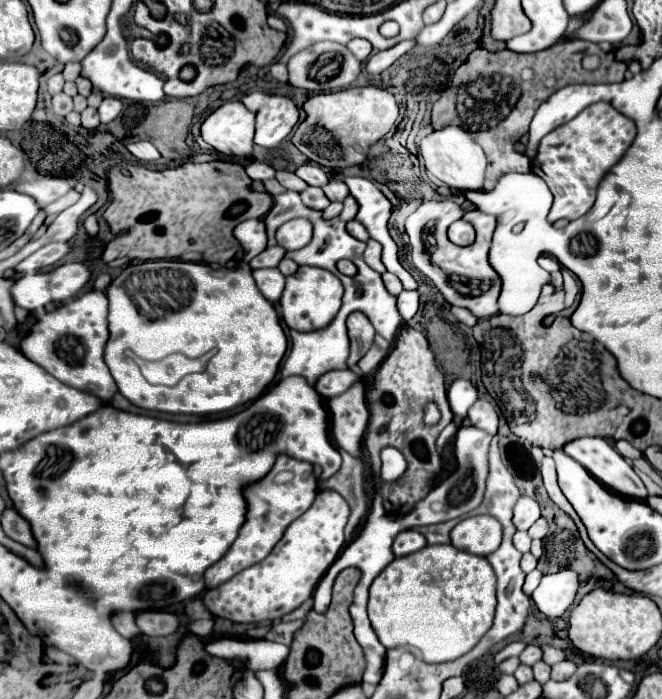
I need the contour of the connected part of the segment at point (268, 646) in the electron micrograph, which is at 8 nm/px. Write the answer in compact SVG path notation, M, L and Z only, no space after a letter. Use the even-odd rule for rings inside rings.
M220 637L204 645L204 649L222 659L242 659L250 663L252 671L280 667L288 657L288 647L282 643L266 641L266 639L234 639L234 637Z

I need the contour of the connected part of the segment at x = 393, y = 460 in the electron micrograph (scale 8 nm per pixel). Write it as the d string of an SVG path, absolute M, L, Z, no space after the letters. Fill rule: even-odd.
M386 447L382 449L382 481L396 481L398 477L404 475L408 463L406 457L402 455L402 451L394 449L394 447Z

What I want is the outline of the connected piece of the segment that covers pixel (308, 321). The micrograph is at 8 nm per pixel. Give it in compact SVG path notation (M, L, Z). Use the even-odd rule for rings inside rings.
M306 265L298 267L294 275L286 277L286 287L280 299L284 323L294 331L316 331L316 329L328 327L334 321L334 315L338 315L340 311L342 291L344 289L340 279L330 271L306 267Z

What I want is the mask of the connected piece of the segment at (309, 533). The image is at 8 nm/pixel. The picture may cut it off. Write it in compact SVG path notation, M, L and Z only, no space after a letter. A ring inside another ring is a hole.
M334 489L318 491L312 507L286 529L284 537L264 561L244 569L220 587L206 591L202 597L206 607L214 615L226 617L234 623L280 619L282 615L294 611L312 597L322 575L338 559L344 547L344 527L348 517L350 505L342 495L338 495Z

